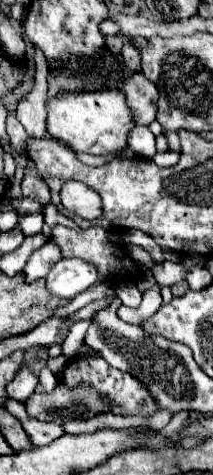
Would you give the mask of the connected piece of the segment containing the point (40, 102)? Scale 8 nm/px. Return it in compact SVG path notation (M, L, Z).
M36 47L34 60L36 66L34 86L28 92L26 100L18 102L16 118L26 128L28 136L44 138L44 136L48 136L48 132L46 132L46 100L48 100L48 96L46 96L46 58L43 52Z

